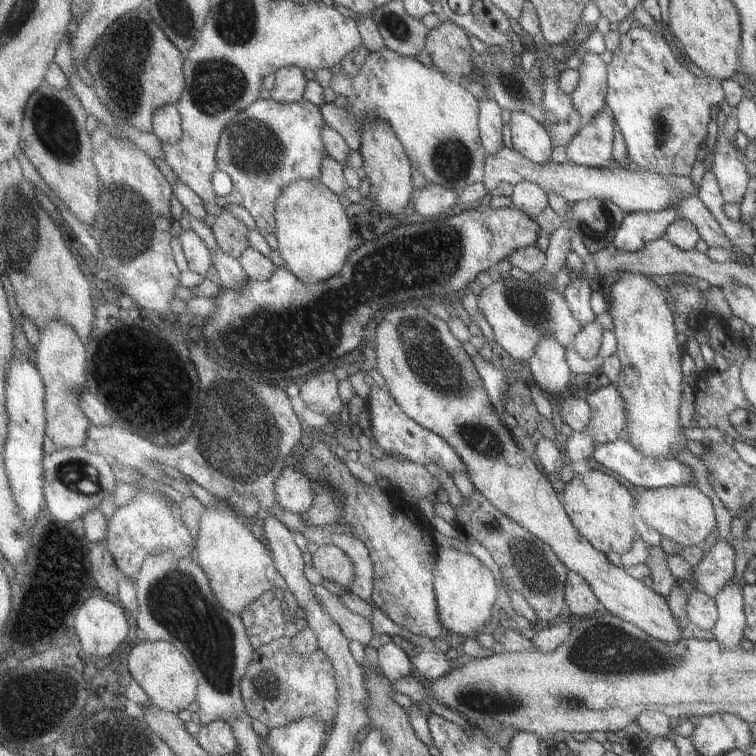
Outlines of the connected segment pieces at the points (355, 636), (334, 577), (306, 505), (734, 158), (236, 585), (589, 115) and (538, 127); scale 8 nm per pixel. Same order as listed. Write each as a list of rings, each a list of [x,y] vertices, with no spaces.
[[[314,585],[314,592],[320,604],[324,604],[324,608],[330,612],[334,621],[339,624],[350,641],[359,641],[364,645],[372,644],[372,640],[377,636],[373,620],[350,610],[340,600],[341,596],[338,593],[334,594],[324,586]]]
[[[335,545],[319,546],[313,554],[313,566],[328,579],[343,586],[350,586],[356,580],[356,566],[352,558]]]
[[[286,468],[286,472],[276,480],[276,498],[280,506],[294,514],[305,514],[310,511],[317,498],[314,482],[310,476],[299,468]]]
[[[732,114],[718,131],[712,153],[712,174],[716,176],[725,203],[741,204],[750,181],[744,155],[734,146],[738,130],[738,122]]]
[[[204,504],[206,512],[200,522],[200,534],[196,544],[195,553],[202,569],[209,574],[209,578],[217,593],[218,600],[236,614],[242,612],[254,604],[260,596],[265,596],[269,591],[277,588],[288,588],[286,578],[276,568],[275,557],[268,550],[262,540],[252,532],[246,522],[242,522],[240,512],[232,510],[226,512],[216,506]]]
[[[582,51],[582,63],[578,67],[580,80],[576,90],[570,94],[570,102],[582,118],[580,128],[588,124],[605,107],[607,94],[606,64],[593,52]]]
[[[511,112],[509,128],[514,151],[532,163],[545,164],[550,161],[554,148],[542,123],[534,120],[530,114]]]

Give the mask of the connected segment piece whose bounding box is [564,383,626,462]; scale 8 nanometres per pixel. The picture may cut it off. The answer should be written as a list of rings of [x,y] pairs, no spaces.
[[[615,383],[602,386],[598,390],[586,391],[583,396],[591,409],[590,422],[588,422],[588,426],[581,432],[574,431],[566,442],[566,448],[564,448],[566,450],[566,457],[574,462],[590,458],[592,452],[594,452],[594,448],[600,445],[619,441],[624,424],[626,424],[624,400],[622,400],[622,396],[620,396]]]

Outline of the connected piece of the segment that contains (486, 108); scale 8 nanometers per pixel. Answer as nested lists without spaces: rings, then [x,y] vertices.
[[[490,97],[478,98],[480,108],[480,138],[485,152],[498,152],[502,146],[502,118],[500,106]]]

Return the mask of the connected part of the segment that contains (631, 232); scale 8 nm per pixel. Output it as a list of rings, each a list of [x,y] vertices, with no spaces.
[[[674,208],[658,212],[632,212],[625,216],[610,245],[622,252],[638,251],[648,242],[665,237],[668,226],[682,216]]]

